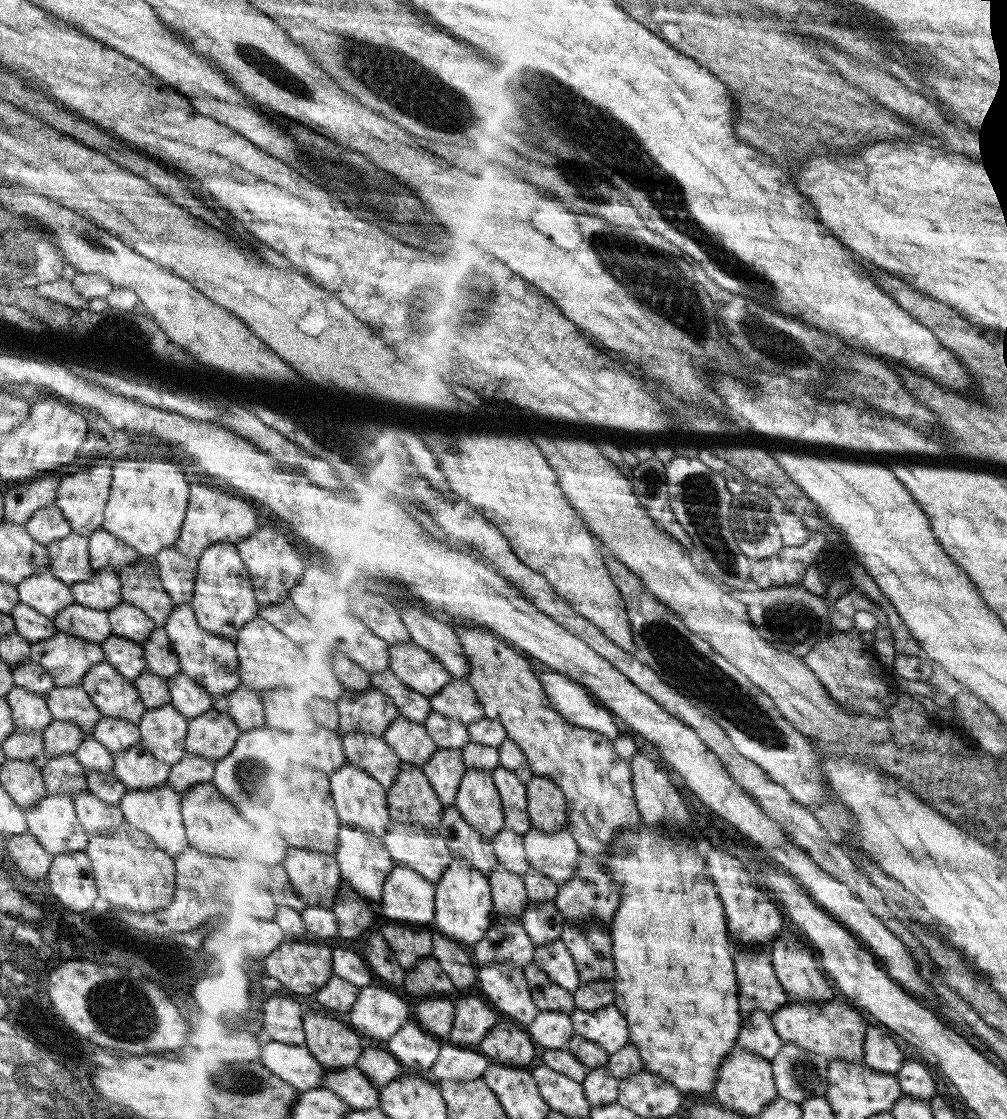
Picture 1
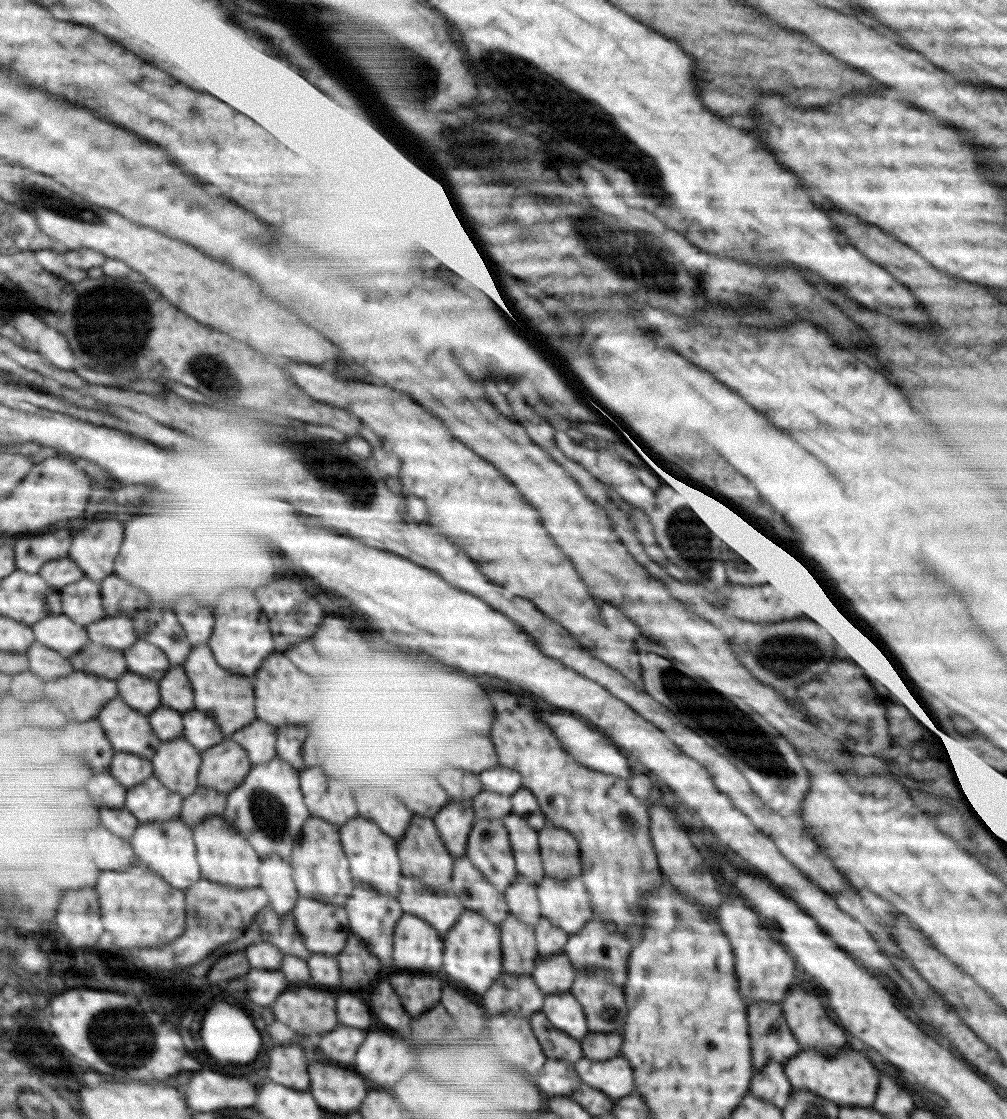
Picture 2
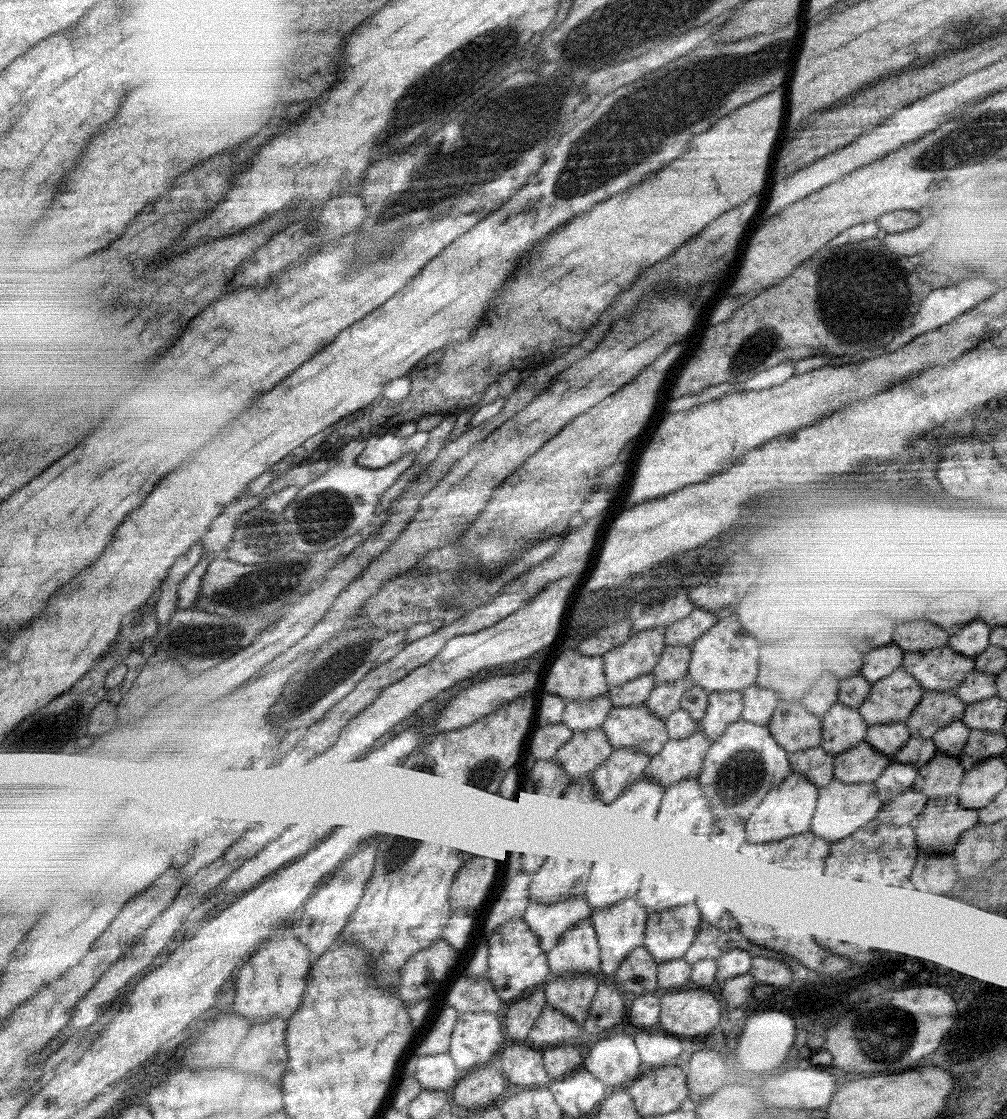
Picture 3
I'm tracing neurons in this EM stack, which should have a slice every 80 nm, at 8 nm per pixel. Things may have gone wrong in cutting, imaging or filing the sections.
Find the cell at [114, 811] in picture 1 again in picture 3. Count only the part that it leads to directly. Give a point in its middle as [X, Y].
[901, 811]

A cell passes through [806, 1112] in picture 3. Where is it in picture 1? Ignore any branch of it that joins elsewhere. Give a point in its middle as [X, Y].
[246, 1095]

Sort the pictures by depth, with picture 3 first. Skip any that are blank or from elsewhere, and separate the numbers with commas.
3, 2, 1

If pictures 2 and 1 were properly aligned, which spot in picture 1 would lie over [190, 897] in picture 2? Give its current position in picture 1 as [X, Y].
[181, 870]

